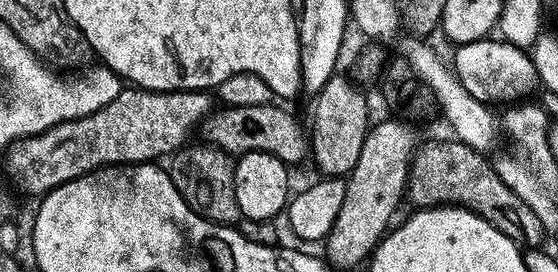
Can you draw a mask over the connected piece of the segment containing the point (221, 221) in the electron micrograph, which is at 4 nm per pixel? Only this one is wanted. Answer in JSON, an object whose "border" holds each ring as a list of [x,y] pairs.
{"border":[[[189,144],[171,154],[172,165],[167,166],[168,174],[172,176],[174,187],[182,195],[182,199],[186,199],[188,206],[199,217],[205,217],[216,225],[235,226],[241,216],[238,199],[234,195],[236,161],[233,154],[222,151],[217,145],[199,144]]]}

